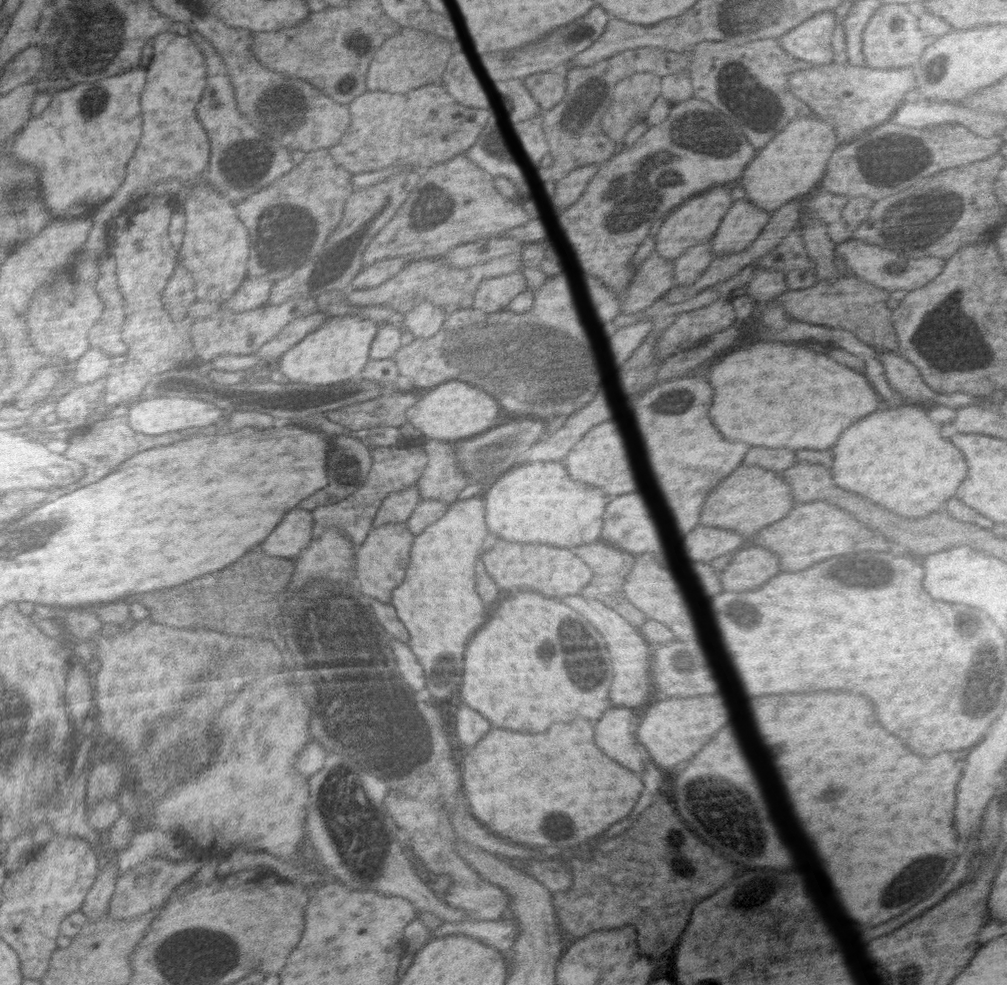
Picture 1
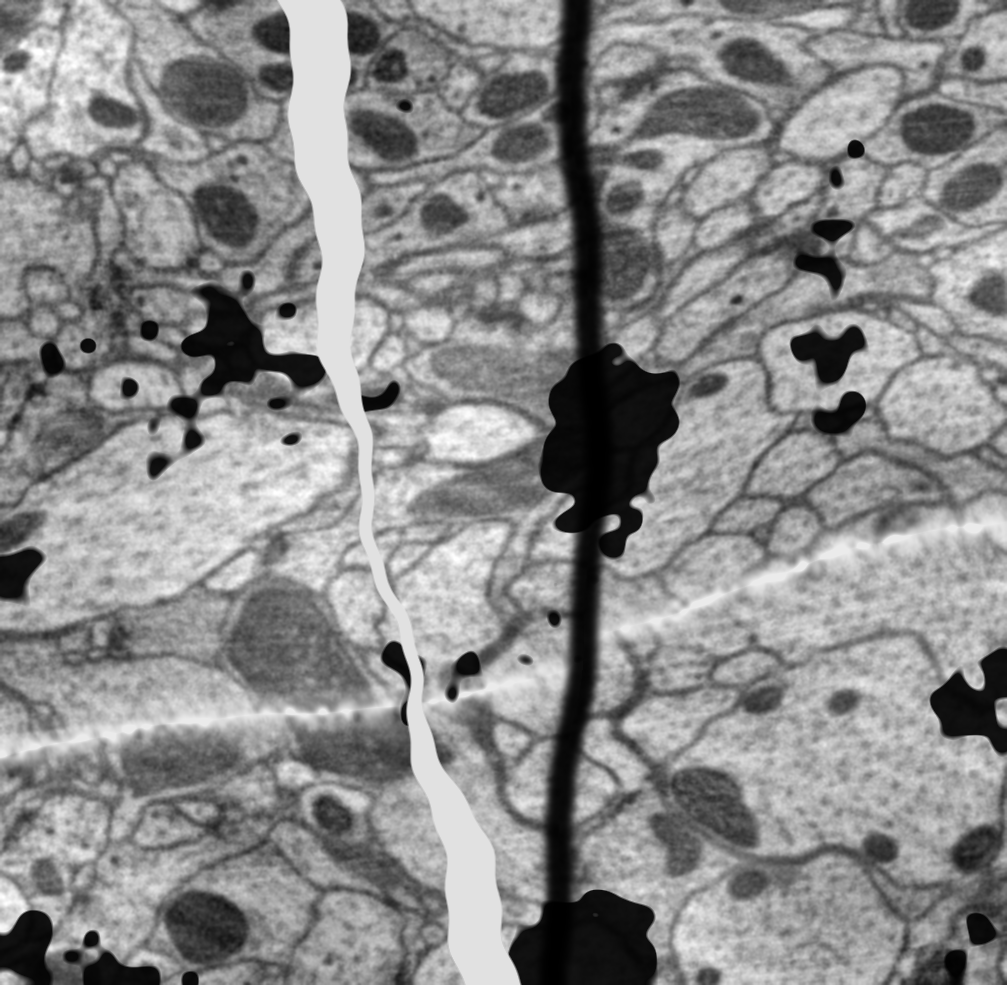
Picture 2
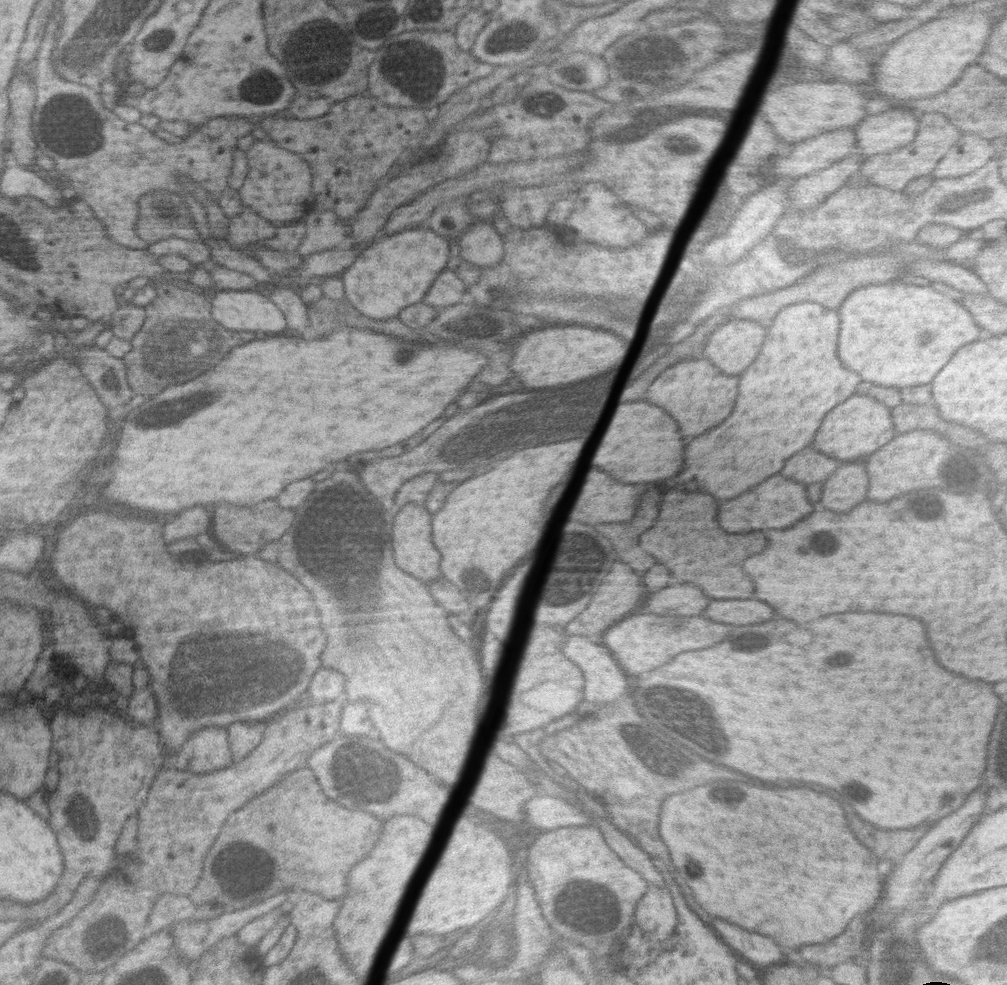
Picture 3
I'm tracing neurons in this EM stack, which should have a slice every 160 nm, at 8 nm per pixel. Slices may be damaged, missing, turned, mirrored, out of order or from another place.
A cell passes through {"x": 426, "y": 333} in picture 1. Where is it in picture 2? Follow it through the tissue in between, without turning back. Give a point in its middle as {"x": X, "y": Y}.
{"x": 433, "y": 325}

